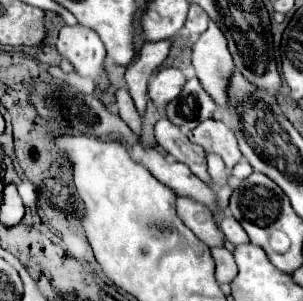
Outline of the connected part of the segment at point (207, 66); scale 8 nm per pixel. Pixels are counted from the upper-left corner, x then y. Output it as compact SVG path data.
M214 20L198 38L192 50L192 64L204 90L216 98L216 104L228 108L228 86L230 76L234 74L234 62L228 50L228 40Z

